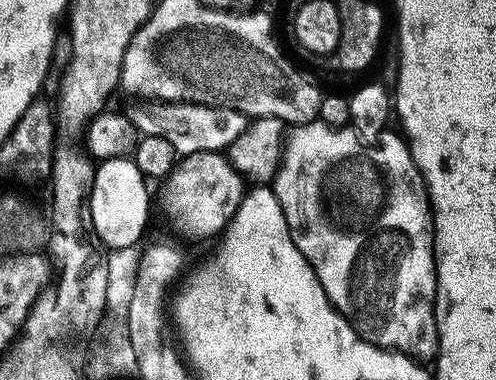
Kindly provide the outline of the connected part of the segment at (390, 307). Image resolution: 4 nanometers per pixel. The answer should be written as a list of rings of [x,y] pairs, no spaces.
[[[319,122],[297,124],[287,133],[284,163],[280,165],[279,174],[275,178],[274,191],[282,206],[282,214],[286,214],[286,226],[290,230],[290,238],[294,238],[294,246],[302,250],[318,282],[322,282],[322,290],[326,290],[330,302],[352,323],[356,333],[366,342],[377,344],[379,348],[400,352],[403,356],[410,356],[417,362],[428,362],[435,357],[438,350],[435,306],[436,253],[434,251],[432,205],[428,203],[428,187],[424,184],[422,174],[410,154],[407,143],[399,135],[398,137],[390,136],[381,139],[378,146],[366,146],[351,127],[334,129]]]

